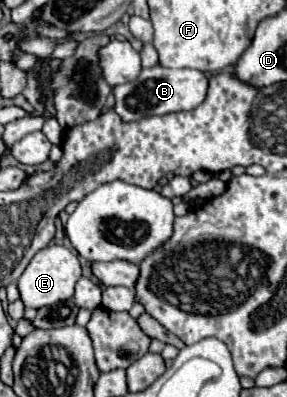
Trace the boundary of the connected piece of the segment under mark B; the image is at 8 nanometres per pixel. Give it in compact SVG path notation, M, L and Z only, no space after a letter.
M156 64L152 68L142 70L134 82L126 82L122 86L112 88L114 110L122 122L134 122L148 116L162 116L162 114L180 112L180 110L192 110L202 104L202 100L206 98L206 90L208 90L206 74L190 68L172 70Z

